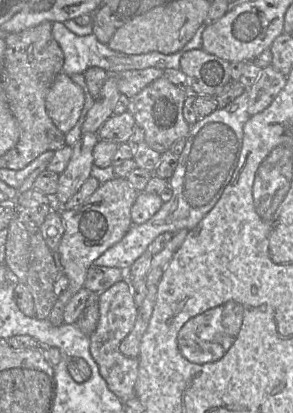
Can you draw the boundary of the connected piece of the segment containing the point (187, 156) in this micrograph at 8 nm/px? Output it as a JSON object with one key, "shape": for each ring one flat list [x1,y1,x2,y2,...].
{"shape":[[246,89,225,107,217,108,191,125,184,150,178,157,177,167,169,179,169,186,173,190,171,199,163,203,159,211,147,222,132,223,126,235,107,249,92,265,117,267,127,271,160,234,175,234,182,229,195,228,215,206,233,178,242,149,243,128,249,118]]}

